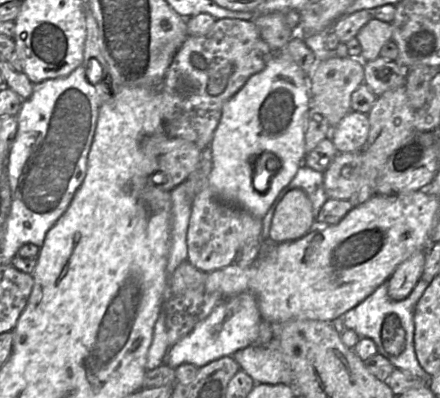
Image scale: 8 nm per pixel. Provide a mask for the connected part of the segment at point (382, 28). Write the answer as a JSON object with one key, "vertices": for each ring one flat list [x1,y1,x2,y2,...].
{"vertices":[[373,17,356,35,362,46,361,60,367,62,378,58,382,47,392,39,392,34,392,23]]}

